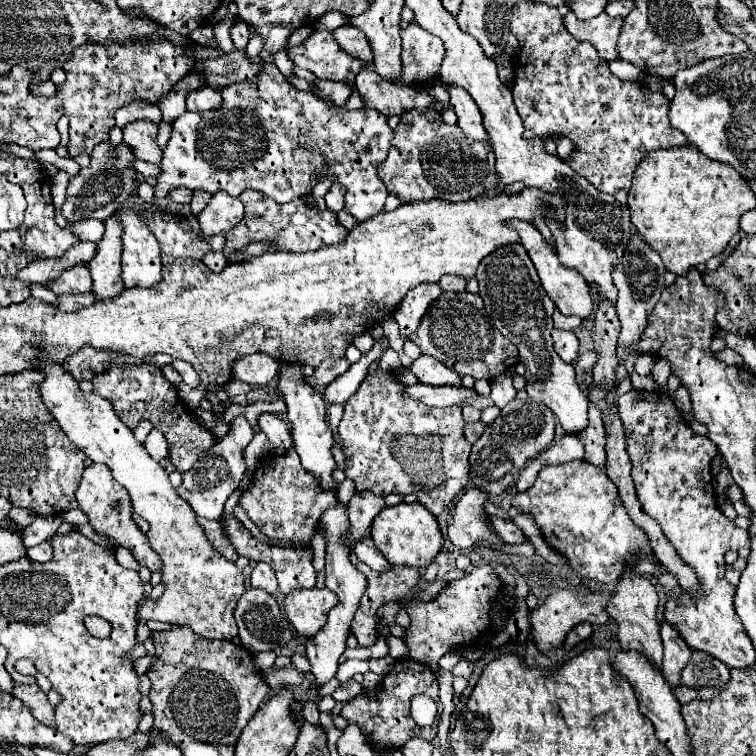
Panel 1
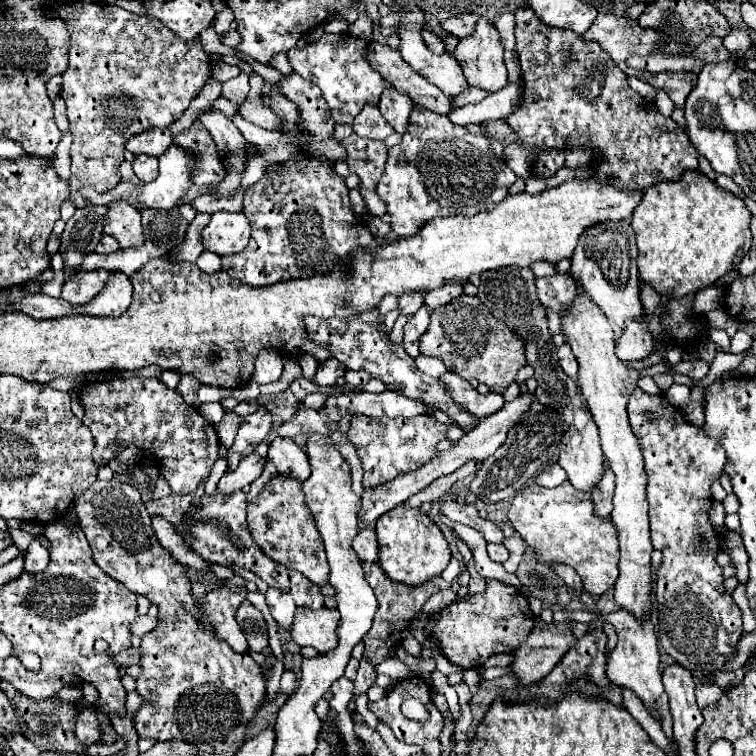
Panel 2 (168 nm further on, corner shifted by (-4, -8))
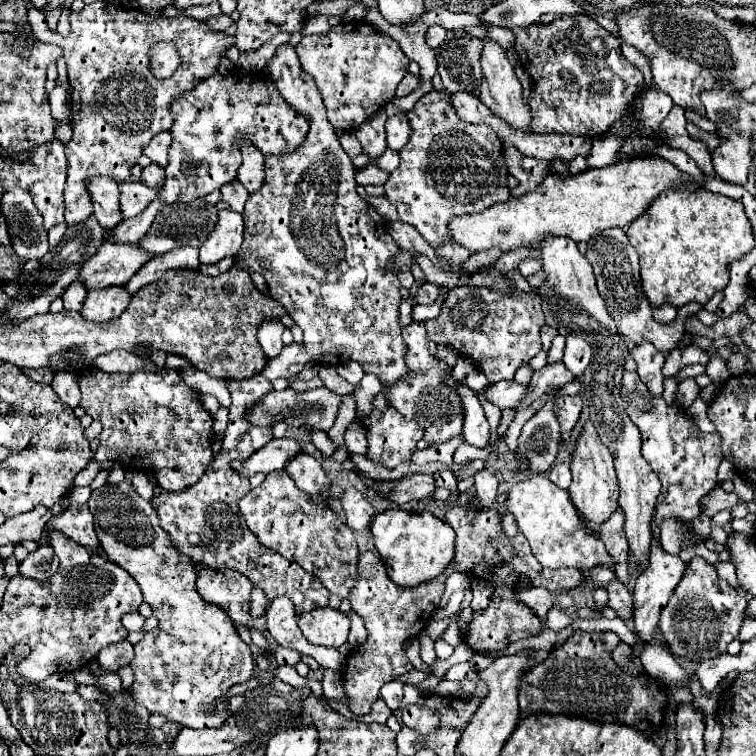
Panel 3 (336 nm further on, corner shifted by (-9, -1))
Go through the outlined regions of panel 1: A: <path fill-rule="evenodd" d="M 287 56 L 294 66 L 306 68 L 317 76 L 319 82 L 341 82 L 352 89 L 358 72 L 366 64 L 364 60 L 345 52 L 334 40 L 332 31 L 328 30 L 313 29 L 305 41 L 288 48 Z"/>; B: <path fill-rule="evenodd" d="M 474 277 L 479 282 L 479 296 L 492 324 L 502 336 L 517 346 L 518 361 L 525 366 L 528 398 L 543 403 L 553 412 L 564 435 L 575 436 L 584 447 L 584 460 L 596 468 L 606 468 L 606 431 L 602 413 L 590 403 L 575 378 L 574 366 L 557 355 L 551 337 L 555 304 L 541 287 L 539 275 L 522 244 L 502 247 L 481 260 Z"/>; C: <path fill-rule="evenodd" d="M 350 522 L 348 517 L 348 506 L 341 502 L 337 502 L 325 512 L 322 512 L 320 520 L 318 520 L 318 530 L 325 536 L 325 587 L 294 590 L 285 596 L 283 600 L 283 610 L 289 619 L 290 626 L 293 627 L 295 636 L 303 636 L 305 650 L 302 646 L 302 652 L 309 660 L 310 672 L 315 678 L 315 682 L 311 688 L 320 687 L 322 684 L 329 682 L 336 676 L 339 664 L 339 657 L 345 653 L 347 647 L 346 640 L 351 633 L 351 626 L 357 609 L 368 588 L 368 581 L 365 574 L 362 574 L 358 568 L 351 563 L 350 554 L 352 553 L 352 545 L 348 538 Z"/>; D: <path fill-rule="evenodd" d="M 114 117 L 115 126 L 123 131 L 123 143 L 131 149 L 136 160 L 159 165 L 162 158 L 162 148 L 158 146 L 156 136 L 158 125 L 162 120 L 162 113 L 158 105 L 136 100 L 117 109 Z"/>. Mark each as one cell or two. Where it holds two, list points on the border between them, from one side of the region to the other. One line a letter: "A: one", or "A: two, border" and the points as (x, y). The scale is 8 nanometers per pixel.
A: one
B: two, border (590, 403), (587, 408), (587, 425), (575, 436)
C: two, border (325, 587), (335, 594), (337, 602), (328, 612), (322, 628), (304, 640)
D: two, border (157, 125), (153, 121), (139, 119), (128, 123), (123, 130)

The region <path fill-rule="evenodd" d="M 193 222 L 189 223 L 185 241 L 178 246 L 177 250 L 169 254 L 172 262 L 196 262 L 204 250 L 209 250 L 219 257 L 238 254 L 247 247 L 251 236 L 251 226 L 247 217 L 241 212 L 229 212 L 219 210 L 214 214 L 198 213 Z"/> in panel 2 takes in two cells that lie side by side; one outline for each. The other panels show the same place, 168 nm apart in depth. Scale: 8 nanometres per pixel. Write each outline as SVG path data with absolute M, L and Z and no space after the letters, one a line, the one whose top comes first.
M219 210L210 215L210 221L201 233L204 250L219 257L238 254L247 247L251 226L241 212Z
M206 213L196 214L193 222L189 223L185 241L178 246L177 250L169 254L172 262L196 262L200 254L204 252L201 233L205 226L209 224L210 215Z

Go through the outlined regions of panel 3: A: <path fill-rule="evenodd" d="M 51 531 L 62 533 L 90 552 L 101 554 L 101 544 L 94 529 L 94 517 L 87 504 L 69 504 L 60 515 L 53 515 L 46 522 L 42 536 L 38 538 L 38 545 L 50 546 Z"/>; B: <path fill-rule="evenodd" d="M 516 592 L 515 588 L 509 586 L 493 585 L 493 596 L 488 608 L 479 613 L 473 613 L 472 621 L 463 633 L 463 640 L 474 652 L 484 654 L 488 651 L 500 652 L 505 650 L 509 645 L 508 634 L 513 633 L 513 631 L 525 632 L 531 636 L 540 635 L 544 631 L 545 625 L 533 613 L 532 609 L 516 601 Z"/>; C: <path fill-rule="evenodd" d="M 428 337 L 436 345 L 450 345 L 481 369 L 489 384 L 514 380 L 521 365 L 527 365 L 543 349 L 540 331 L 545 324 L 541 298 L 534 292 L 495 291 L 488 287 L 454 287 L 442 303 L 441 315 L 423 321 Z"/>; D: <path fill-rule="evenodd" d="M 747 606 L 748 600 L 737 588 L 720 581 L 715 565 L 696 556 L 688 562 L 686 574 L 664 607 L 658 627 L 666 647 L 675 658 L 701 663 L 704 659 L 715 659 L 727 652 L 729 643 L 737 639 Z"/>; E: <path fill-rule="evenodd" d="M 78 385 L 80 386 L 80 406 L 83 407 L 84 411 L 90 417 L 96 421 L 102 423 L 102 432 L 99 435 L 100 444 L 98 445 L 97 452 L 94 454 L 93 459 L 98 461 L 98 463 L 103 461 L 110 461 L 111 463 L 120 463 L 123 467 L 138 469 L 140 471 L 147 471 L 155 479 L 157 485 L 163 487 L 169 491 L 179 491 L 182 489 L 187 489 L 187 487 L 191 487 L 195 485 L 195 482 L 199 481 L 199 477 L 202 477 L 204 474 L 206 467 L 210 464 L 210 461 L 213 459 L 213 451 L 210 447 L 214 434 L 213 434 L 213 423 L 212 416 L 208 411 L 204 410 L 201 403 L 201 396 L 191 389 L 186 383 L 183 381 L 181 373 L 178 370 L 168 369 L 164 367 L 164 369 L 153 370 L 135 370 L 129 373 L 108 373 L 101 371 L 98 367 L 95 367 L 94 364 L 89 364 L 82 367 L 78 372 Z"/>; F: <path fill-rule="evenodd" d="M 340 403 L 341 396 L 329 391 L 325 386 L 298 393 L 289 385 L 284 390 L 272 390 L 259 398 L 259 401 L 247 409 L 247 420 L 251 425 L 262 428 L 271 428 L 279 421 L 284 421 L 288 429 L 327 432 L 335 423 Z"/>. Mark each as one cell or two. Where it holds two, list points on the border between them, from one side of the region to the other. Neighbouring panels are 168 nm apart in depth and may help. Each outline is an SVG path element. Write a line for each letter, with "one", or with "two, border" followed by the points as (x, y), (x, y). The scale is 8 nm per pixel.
A: one
B: one
C: one
D: one
E: one
F: one

